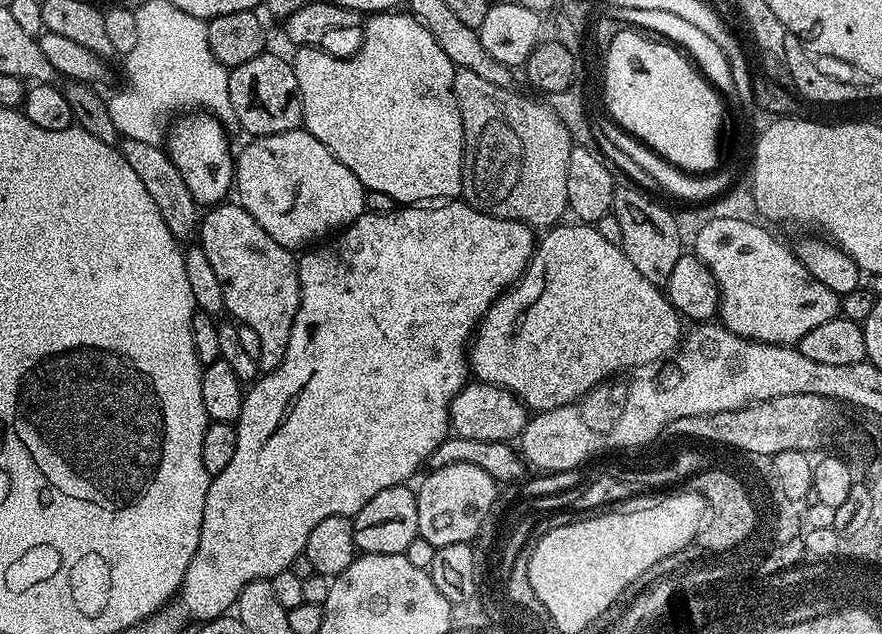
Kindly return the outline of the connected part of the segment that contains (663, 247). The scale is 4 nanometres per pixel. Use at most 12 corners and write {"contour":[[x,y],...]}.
{"contour":[[617,187],[611,215],[626,258],[667,285],[682,254],[676,216]]}

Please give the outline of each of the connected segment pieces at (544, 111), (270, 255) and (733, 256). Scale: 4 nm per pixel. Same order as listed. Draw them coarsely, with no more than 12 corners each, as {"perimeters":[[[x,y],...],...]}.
{"perimeters":[[[456,68],[462,196],[533,230],[569,211],[572,135]],[[239,202],[199,217],[198,244],[258,368],[286,354],[298,260]],[[716,216],[694,255],[719,323],[796,346],[840,297],[763,223]]]}

